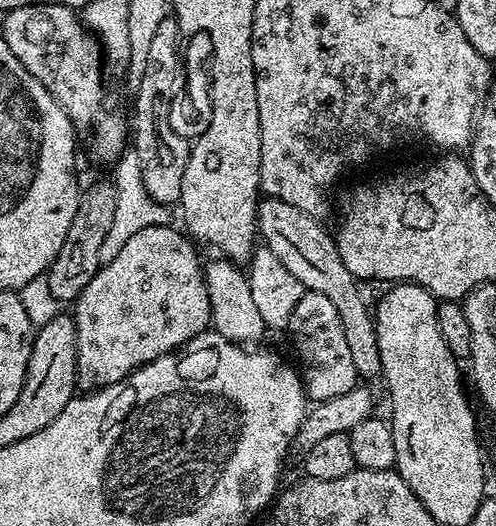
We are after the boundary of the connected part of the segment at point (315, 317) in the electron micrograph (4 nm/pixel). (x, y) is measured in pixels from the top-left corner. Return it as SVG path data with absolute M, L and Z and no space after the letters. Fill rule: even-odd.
M306 291L302 299L298 299L294 315L290 315L286 333L292 336L292 349L296 352L297 361L295 364L309 402L334 399L356 388L358 378L354 371L354 358L350 356L350 346L346 344L342 319L338 319L338 310L334 303L330 303L330 299L326 299L326 295Z

